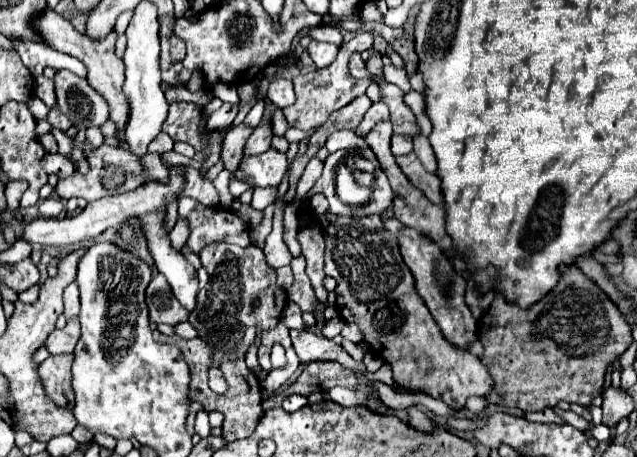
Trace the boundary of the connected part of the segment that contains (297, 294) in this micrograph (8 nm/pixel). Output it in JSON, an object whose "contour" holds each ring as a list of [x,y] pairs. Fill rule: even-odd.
{"contour":[[[295,257],[291,261],[291,269],[293,269],[293,285],[291,289],[287,291],[289,299],[295,301],[303,311],[313,311],[313,307],[317,305],[317,299],[315,299],[315,293],[313,293],[313,287],[309,283],[309,277],[305,273],[305,257]]]}

